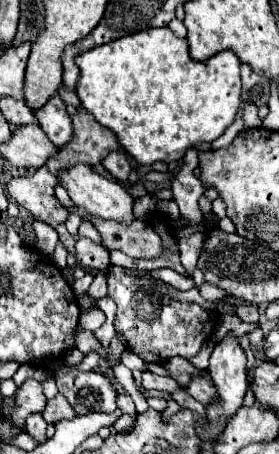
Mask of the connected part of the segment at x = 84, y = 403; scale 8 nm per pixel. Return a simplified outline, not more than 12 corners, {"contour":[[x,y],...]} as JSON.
{"contour":[[62,366],[58,392],[76,414],[118,408],[118,390],[100,372]]}

